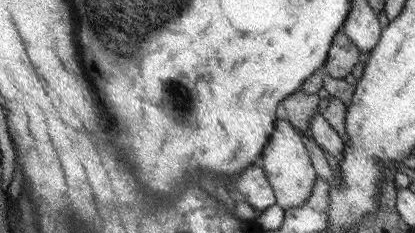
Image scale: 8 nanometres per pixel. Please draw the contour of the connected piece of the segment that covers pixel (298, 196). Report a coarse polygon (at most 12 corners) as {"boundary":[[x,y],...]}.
{"boundary":[[282,117],[261,158],[284,211],[310,198],[319,175],[303,135]]}

